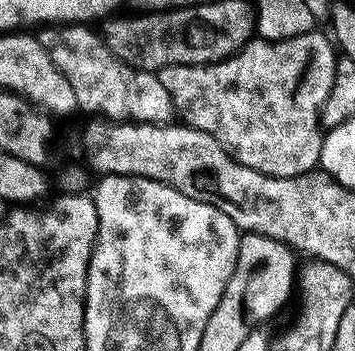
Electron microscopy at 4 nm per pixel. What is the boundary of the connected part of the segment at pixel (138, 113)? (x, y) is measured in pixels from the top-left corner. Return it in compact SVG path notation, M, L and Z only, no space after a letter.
M67 23L62 27L43 27L38 30L37 36L41 47L47 49L47 53L53 59L57 71L69 79L69 87L73 87L75 104L80 110L87 113L95 113L100 118L108 121L133 121L144 125L161 125L172 120L175 108L169 99L169 93L165 87L161 87L161 79L152 70L138 69L132 65L127 65L119 61L109 51L109 47L104 43L102 36L95 33L94 28L83 23Z

